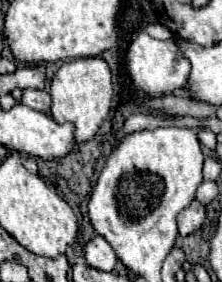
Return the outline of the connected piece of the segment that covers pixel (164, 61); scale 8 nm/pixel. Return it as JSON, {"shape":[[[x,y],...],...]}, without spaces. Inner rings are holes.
{"shape":[[[141,29],[135,33],[130,43],[128,57],[126,57],[126,69],[128,69],[128,75],[134,83],[134,87],[146,91],[148,95],[158,97],[158,95],[164,95],[168,91],[174,91],[174,89],[180,89],[186,85],[186,79],[190,73],[190,63],[186,59],[178,59],[176,45],[172,39],[160,41],[160,39],[150,37]]]}

